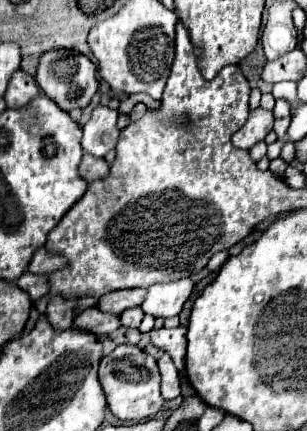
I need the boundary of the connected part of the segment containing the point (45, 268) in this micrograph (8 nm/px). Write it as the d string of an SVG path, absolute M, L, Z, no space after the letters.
M38 248L32 256L32 262L28 266L28 272L33 274L46 274L50 275L50 272L58 270L58 266L64 266L66 260L64 258L58 258L58 256L50 256L46 250Z

